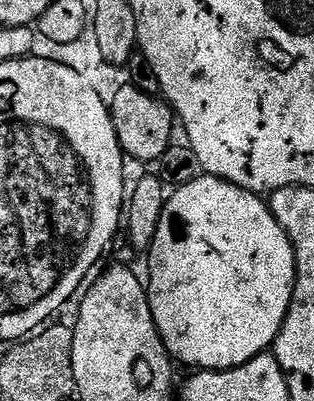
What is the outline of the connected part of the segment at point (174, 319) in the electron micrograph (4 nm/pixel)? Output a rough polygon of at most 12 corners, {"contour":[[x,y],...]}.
{"contour":[[168,194],[147,292],[174,362],[266,352],[297,260],[264,196]]}

